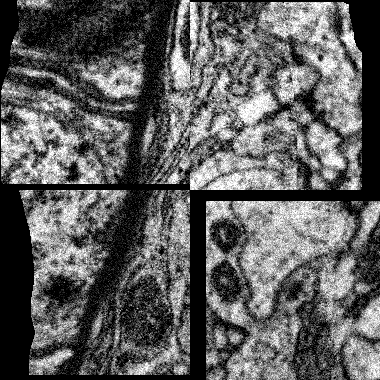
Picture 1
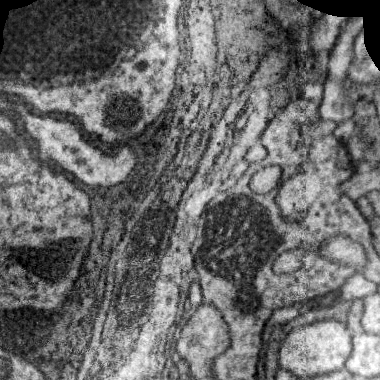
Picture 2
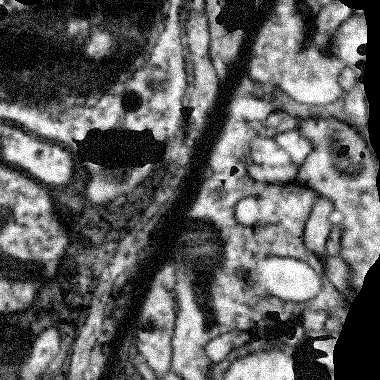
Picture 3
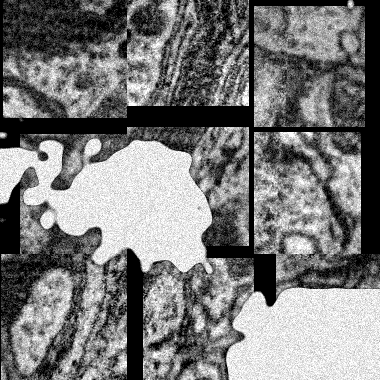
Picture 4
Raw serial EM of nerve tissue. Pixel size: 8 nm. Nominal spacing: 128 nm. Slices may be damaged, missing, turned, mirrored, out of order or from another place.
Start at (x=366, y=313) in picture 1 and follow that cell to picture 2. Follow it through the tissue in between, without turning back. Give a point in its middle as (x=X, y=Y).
(x=325, y=346)

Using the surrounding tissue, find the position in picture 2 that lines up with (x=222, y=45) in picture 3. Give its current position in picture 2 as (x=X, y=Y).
(x=214, y=16)

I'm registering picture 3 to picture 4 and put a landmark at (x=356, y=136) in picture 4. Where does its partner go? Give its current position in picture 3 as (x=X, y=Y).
(x=350, y=173)

